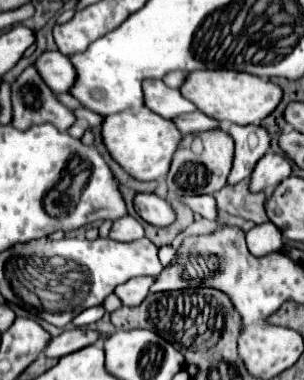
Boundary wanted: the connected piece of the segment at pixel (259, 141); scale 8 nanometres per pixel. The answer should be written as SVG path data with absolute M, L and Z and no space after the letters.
M232 125L228 131L236 143L234 165L228 177L228 185L236 185L250 177L256 163L270 149L270 135L260 125Z

